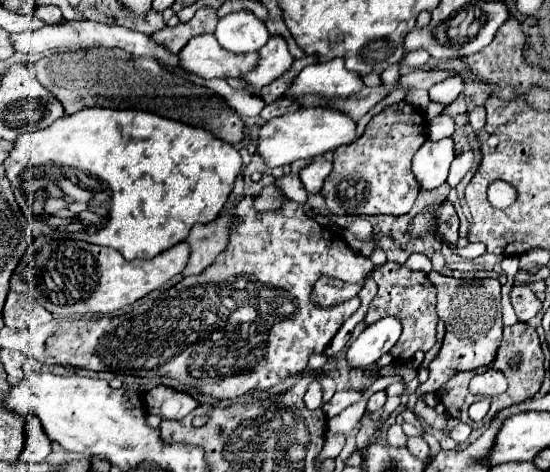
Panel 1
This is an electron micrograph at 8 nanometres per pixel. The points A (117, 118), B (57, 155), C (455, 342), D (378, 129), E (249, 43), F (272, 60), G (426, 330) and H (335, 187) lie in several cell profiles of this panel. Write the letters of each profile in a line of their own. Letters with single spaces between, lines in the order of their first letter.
A B
C
D H
E
F
G

